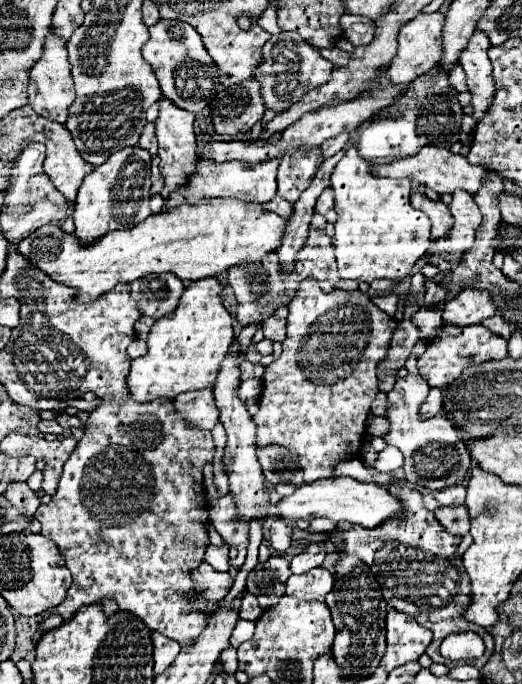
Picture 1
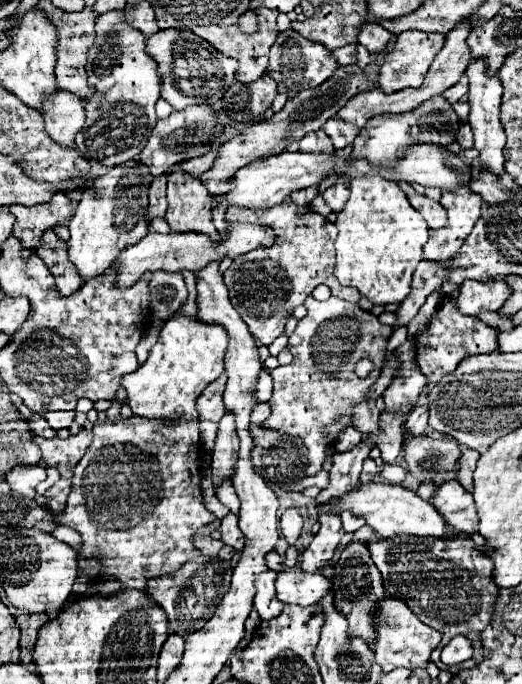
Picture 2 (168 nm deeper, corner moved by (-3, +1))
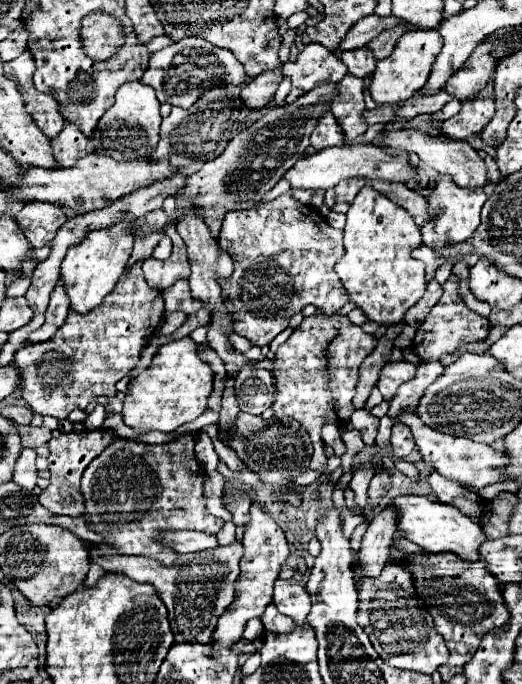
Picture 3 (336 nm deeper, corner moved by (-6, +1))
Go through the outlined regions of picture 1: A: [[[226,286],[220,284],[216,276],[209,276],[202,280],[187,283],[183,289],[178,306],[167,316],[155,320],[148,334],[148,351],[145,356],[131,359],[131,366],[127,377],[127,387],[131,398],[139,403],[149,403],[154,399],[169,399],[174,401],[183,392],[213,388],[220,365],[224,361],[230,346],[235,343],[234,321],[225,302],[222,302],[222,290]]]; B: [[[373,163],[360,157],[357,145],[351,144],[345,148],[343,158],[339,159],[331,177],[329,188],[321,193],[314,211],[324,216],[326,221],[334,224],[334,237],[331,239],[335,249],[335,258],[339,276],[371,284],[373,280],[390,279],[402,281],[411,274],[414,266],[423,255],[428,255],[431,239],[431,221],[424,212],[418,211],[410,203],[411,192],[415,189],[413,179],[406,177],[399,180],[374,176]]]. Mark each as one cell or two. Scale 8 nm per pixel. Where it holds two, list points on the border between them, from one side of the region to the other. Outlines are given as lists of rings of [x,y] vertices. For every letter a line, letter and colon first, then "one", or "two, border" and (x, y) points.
A: one
B: two, border (329, 187), (333, 191), (332, 203), (336, 212), (334, 224)

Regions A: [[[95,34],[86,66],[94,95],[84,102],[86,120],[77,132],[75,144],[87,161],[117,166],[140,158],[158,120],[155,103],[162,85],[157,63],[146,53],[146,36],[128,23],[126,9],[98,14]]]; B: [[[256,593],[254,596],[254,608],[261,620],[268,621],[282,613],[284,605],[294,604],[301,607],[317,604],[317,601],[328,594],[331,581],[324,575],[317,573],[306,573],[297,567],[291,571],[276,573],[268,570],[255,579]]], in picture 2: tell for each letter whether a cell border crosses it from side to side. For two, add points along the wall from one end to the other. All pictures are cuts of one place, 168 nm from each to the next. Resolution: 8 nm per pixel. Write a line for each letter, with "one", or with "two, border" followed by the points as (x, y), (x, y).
A: one
B: two, border (278, 573), (275, 578), (274, 594), (284, 604)

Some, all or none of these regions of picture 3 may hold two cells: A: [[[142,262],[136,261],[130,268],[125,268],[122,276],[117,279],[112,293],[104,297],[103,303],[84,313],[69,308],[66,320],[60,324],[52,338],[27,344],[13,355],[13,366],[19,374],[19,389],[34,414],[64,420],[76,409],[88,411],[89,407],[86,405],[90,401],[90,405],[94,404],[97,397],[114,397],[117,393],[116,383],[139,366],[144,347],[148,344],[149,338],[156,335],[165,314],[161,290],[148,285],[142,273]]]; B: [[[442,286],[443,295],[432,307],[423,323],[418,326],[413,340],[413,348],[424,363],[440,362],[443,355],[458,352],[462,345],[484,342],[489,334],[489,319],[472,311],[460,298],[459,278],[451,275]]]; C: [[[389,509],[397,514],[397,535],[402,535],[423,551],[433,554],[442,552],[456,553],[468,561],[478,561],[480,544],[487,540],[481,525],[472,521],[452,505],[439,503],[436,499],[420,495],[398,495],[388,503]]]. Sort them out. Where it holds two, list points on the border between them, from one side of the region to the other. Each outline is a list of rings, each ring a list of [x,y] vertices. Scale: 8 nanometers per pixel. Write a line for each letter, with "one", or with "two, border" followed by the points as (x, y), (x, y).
A: one
B: one
C: one

